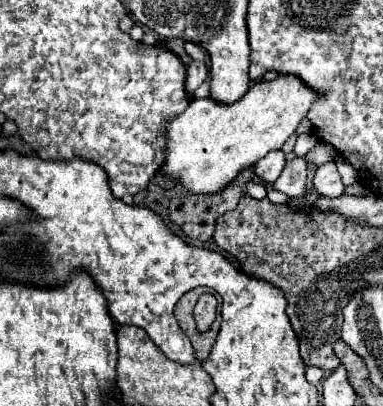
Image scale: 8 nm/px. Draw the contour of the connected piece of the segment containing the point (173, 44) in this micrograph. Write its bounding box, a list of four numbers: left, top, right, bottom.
[167,38,191,64]

